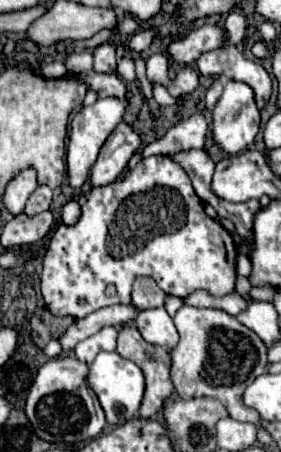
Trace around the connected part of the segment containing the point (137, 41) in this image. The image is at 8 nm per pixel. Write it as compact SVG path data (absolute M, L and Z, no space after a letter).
M149 27L149 29L141 29L141 31L137 31L137 33L133 35L131 43L129 43L129 49L135 51L135 53L141 53L145 47L151 47L151 41L153 41L155 33L157 33L155 27Z

